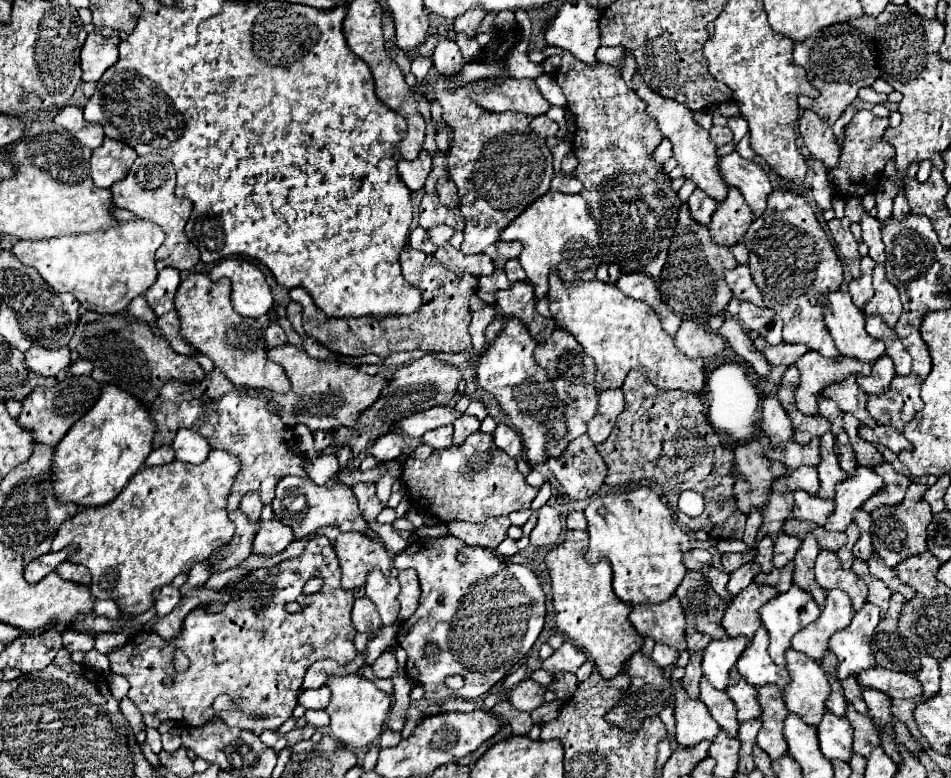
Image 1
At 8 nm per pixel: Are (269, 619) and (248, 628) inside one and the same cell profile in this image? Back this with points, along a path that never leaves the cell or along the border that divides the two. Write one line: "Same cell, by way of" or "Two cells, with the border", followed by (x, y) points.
Same cell, by way of (257, 625)

